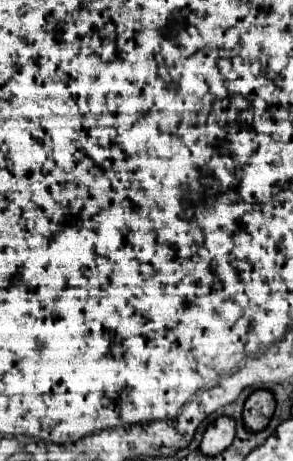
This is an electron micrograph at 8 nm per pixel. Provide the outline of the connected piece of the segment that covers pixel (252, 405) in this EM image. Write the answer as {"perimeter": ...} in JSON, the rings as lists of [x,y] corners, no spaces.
{"perimeter":[[[255,390],[243,408],[243,424],[249,432],[261,432],[267,428],[275,412],[275,398],[269,390]]]}

